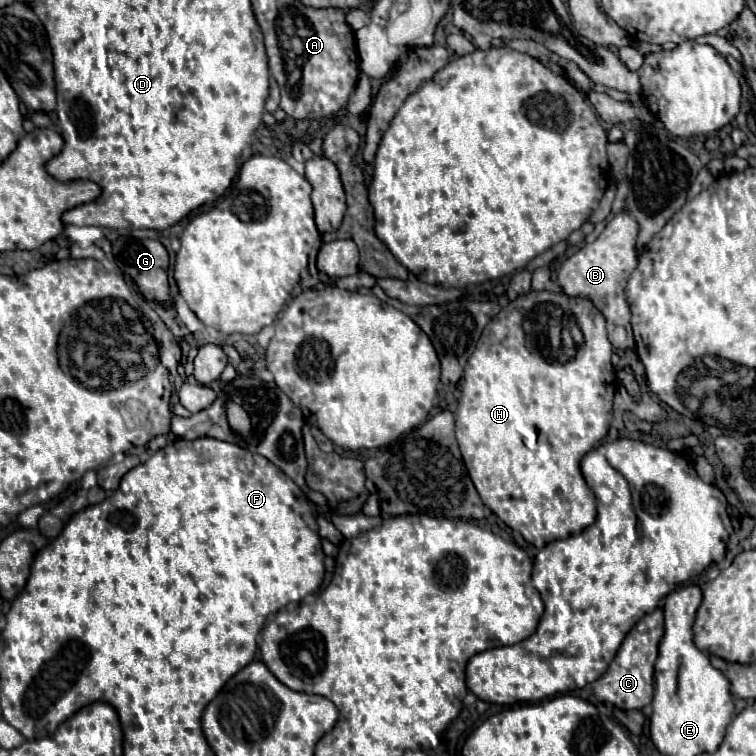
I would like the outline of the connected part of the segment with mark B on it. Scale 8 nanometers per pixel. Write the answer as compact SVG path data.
M622 210L606 224L602 234L592 244L586 244L576 254L568 256L560 264L560 274L558 274L564 294L590 298L592 304L602 312L602 316L606 318L610 342L614 348L620 350L634 346L634 336L630 328L630 308L624 296L624 288L638 264L636 236L638 236L636 220L626 210Z

